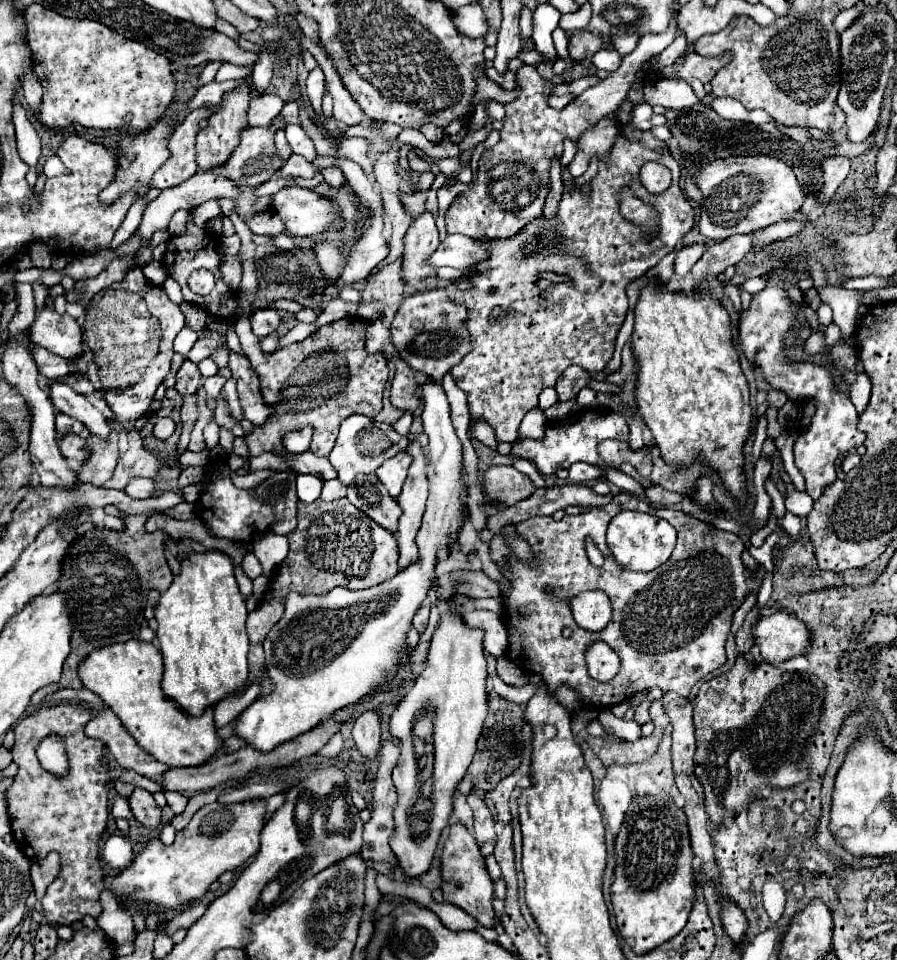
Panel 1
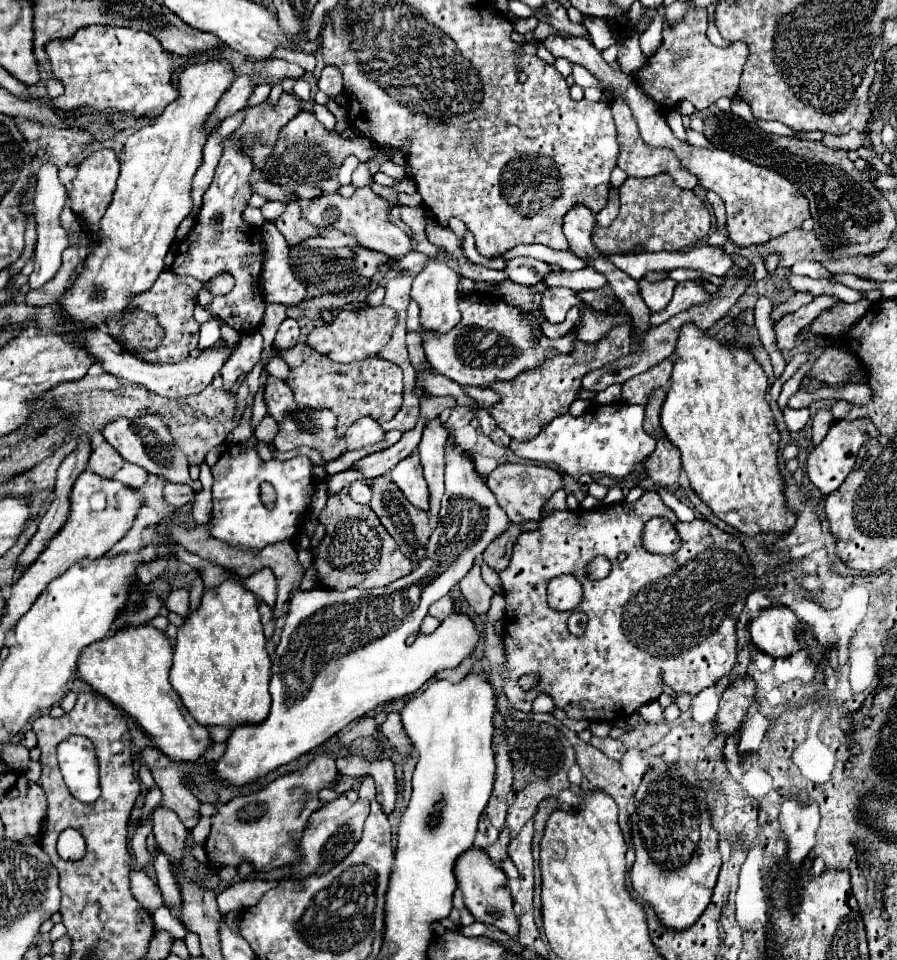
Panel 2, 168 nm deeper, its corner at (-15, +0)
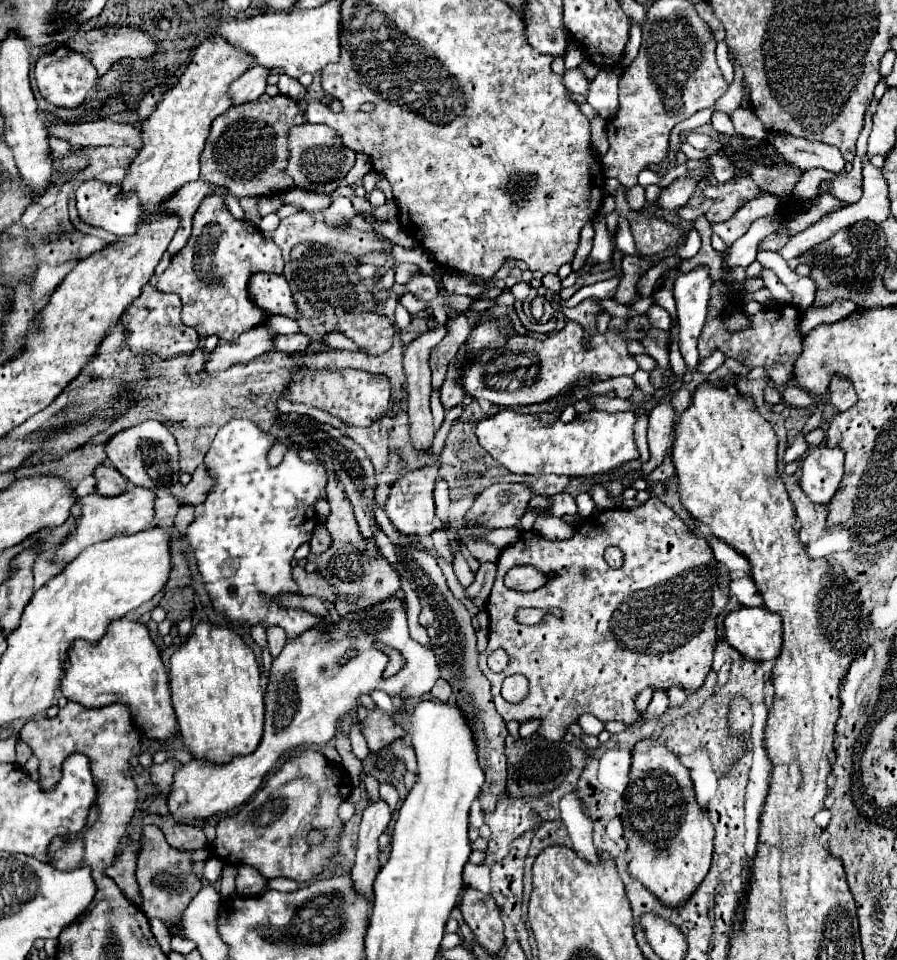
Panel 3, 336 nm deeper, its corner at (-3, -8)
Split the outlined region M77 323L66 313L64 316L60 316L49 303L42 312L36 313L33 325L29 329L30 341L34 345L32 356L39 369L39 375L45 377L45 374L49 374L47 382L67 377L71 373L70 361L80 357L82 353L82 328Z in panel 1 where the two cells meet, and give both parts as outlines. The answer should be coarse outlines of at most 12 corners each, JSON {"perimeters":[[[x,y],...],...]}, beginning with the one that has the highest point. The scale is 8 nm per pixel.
{"perimeters":[[[47,303],[30,341],[65,361],[82,353],[82,328]],[[34,345],[32,356],[47,382],[71,373],[70,361]]]}

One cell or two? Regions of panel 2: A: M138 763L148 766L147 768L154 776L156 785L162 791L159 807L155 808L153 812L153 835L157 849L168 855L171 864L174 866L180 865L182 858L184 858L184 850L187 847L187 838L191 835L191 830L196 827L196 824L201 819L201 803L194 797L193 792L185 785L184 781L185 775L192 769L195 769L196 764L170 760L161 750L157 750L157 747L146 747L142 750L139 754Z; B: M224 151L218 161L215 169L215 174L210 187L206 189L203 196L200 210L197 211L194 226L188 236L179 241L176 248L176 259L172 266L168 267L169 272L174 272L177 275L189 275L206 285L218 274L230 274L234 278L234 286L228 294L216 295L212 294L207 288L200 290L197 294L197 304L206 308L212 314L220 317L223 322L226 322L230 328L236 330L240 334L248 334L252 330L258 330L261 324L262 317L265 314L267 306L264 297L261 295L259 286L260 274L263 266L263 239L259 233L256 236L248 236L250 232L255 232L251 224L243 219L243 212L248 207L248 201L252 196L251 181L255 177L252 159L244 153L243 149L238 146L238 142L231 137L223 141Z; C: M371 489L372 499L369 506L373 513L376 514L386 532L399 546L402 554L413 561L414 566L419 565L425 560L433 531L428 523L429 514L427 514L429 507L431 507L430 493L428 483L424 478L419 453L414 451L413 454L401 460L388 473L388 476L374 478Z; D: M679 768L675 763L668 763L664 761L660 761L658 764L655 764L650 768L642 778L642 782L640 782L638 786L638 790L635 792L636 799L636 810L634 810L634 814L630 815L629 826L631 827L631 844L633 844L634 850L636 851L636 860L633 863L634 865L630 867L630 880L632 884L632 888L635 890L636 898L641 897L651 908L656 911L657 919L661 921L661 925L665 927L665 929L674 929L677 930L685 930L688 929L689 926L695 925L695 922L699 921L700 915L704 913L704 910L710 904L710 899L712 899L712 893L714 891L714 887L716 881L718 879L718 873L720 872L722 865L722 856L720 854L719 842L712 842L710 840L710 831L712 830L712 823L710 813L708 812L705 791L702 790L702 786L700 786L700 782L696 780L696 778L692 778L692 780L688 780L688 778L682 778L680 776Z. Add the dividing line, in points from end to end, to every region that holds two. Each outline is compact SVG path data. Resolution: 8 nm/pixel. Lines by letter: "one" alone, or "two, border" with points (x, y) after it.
A: two, border (159, 807), (163, 806), (170, 809), (190, 831)
B: one
C: two, border (387, 477), (413, 505), (426, 511)
D: one

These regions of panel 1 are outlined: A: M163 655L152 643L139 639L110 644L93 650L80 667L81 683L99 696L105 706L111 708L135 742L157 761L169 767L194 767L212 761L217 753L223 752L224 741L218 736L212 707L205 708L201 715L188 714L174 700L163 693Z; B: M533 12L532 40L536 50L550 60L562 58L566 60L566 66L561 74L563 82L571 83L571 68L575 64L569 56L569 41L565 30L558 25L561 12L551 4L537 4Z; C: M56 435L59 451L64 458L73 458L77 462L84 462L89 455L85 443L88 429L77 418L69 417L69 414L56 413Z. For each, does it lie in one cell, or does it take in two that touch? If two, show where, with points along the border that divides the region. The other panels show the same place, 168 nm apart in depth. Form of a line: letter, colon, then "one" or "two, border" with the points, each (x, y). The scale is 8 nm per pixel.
A: one
B: two, border (558, 25), (550, 34), (557, 57)
C: two, border (84, 438), (77, 433), (68, 432), (58, 439)

